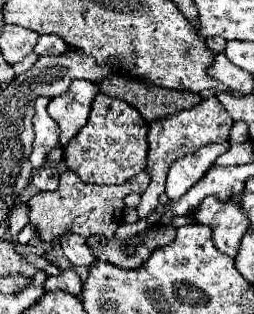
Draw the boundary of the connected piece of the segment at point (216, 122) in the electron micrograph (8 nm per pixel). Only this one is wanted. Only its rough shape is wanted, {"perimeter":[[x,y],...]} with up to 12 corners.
{"perimeter":[[215,96],[149,124],[139,218],[159,206],[169,166],[227,142],[231,116]]}

